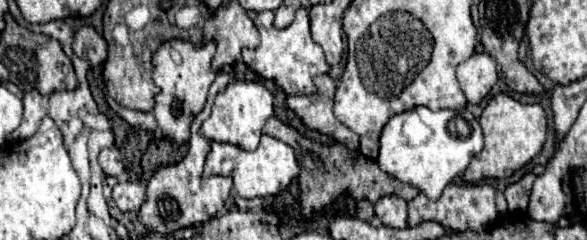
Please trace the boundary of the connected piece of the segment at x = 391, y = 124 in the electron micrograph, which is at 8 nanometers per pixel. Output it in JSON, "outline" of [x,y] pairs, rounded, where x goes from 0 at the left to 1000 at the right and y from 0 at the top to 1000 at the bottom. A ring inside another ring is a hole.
{"outline":[[[712,442],[661,500],[647,567],[647,650],[641,675],[664,733],[709,775],[733,833],[746,833],[753,792],[770,758],[770,742],[784,733],[797,700],[801,667],[821,625],[821,608],[821,542],[807,483],[787,483],[787,467],[777,458],[733,458],[726,442]],[[777,492],[794,500],[801,533],[794,567],[777,542]]]}

